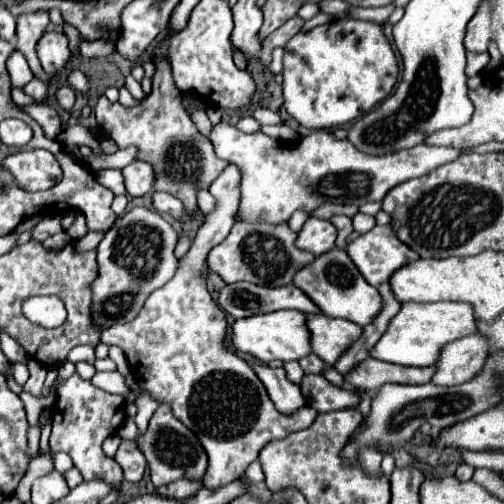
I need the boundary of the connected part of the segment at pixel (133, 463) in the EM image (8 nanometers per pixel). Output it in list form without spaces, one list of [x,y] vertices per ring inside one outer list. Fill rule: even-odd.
[[[121,441],[113,459],[121,465],[127,481],[135,481],[135,483],[141,481],[145,467],[147,467],[147,461],[145,461],[143,453],[137,449],[135,441]]]

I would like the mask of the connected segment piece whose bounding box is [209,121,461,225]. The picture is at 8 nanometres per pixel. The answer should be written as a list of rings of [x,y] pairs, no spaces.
[[[219,121],[213,125],[209,135],[217,157],[235,163],[241,169],[241,203],[235,213],[235,219],[239,221],[267,221],[271,225],[279,225],[289,221],[289,217],[295,211],[311,213],[313,209],[321,207],[323,203],[341,203],[341,205],[357,205],[361,207],[367,201],[381,201],[389,189],[395,185],[427,175],[435,171],[439,165],[445,165],[459,157],[459,149],[453,147],[429,147],[429,145],[415,145],[413,149],[403,149],[397,153],[387,153],[385,157],[369,157],[367,153],[361,153],[349,145],[347,139],[339,141],[331,131],[313,131],[311,135],[301,137],[299,141],[291,141],[289,145],[275,141],[267,137],[265,133],[243,133],[229,121]]]

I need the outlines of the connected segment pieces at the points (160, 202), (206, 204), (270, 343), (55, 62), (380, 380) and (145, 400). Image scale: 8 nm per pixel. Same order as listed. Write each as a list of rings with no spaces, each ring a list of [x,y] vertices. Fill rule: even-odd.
[[[153,193],[151,195],[151,201],[153,201],[153,209],[159,211],[159,213],[167,213],[171,215],[173,219],[181,219],[185,215],[185,209],[183,209],[183,203],[173,199],[169,193]]]
[[[199,191],[197,195],[197,201],[199,201],[199,209],[203,215],[209,215],[215,207],[215,201],[213,201],[213,195],[209,191]]]
[[[273,311],[265,315],[253,315],[235,321],[231,329],[233,329],[231,345],[241,353],[249,353],[261,363],[269,363],[273,359],[297,361],[311,355],[311,335],[307,329],[307,315],[301,311]]]
[[[47,31],[37,43],[37,55],[45,73],[49,73],[51,77],[61,73],[71,59],[71,49],[65,33]]]
[[[367,359],[345,375],[345,381],[361,391],[377,391],[385,383],[429,383],[435,371],[435,367],[403,367],[379,359]]]
[[[139,393],[137,399],[135,399],[135,405],[137,405],[137,415],[135,415],[135,423],[139,427],[139,431],[145,431],[147,429],[147,423],[151,419],[151,415],[155,413],[155,409],[159,407],[157,401],[153,401],[151,395],[147,393]]]

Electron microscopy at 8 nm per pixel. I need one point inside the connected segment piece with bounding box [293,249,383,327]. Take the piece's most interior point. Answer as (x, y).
(334, 283)

